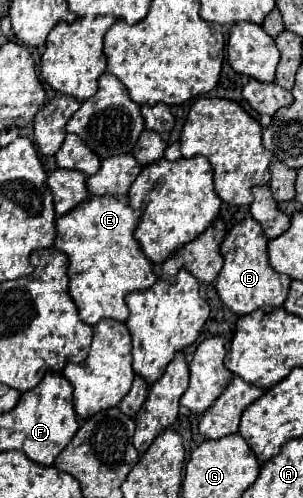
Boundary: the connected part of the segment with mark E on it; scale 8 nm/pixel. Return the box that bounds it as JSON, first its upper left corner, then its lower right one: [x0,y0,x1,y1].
[54,197,156,325]

